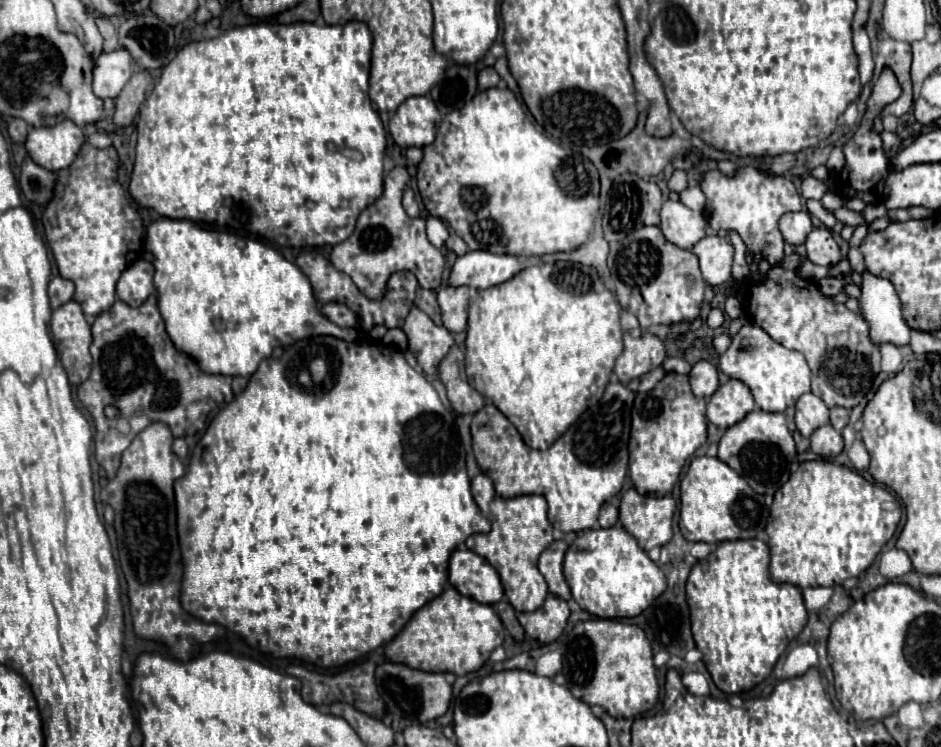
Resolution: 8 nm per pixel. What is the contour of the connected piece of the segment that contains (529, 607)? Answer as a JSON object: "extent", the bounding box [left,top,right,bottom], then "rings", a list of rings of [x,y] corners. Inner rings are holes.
{"extent":[466,474,552,612],"rings":[[[478,474],[472,478],[472,496],[484,516],[490,520],[492,530],[488,534],[472,534],[466,540],[466,548],[486,558],[500,574],[504,592],[516,612],[532,612],[544,604],[548,596],[548,584],[538,570],[538,556],[552,542],[552,524],[548,522],[548,506],[544,496],[516,496],[488,500],[488,476]]]}

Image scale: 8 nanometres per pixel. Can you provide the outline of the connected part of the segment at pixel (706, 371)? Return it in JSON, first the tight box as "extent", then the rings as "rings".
{"extent":[690,360,720,398],"rings":[[[706,360],[696,362],[692,366],[692,372],[690,372],[690,384],[692,384],[692,392],[696,396],[710,398],[718,390],[718,386],[720,386],[716,366],[706,362]]]}

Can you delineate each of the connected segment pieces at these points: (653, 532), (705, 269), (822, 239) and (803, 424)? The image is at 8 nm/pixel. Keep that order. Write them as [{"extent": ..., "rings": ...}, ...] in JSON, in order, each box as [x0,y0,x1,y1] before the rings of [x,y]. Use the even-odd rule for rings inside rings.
[{"extent":[620,488,676,552],"rings":[[[630,488],[620,502],[620,522],[638,540],[640,548],[650,552],[672,538],[674,510],[676,502],[672,496],[642,496]]]},{"extent":[694,236,734,286],"rings":[[[704,236],[694,248],[698,260],[700,260],[700,270],[702,276],[708,284],[720,286],[730,282],[732,276],[732,258],[734,258],[734,246],[720,238],[720,236]]]},{"extent":[806,228,840,264],"rings":[[[814,228],[806,242],[806,254],[808,260],[814,264],[838,264],[840,262],[840,248],[832,238],[832,232],[828,228]]]},{"extent":[796,392,828,438],"rings":[[[812,392],[800,396],[796,402],[796,426],[804,438],[810,438],[810,434],[828,424],[828,406],[824,400],[814,396]]]}]

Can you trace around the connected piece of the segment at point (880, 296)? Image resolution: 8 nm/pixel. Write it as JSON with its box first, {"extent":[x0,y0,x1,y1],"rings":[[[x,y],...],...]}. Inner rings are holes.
{"extent":[860,272,910,346],"rings":[[[864,272],[860,308],[870,326],[874,344],[892,342],[904,346],[910,342],[910,328],[902,316],[900,298],[890,280]]]}

